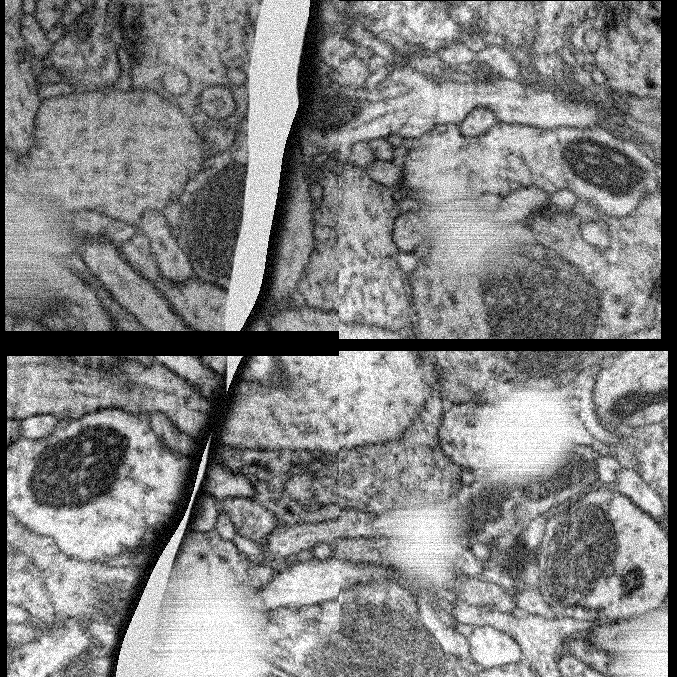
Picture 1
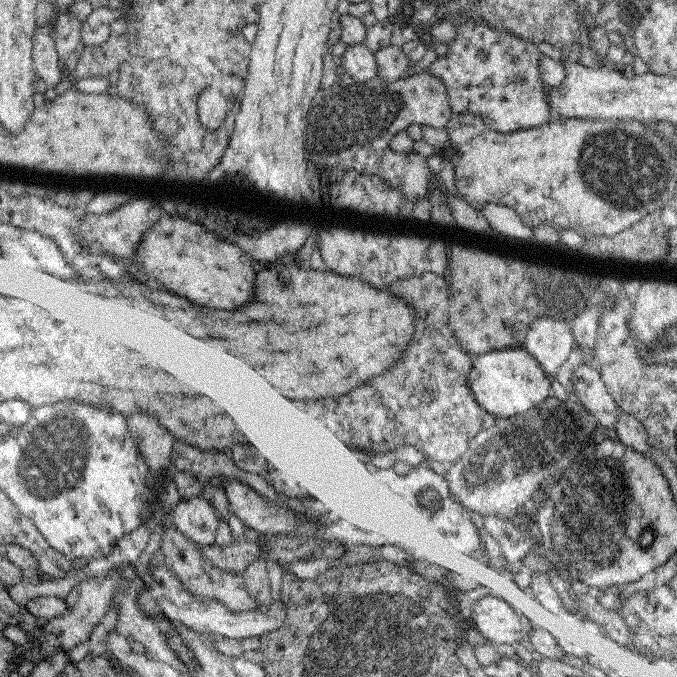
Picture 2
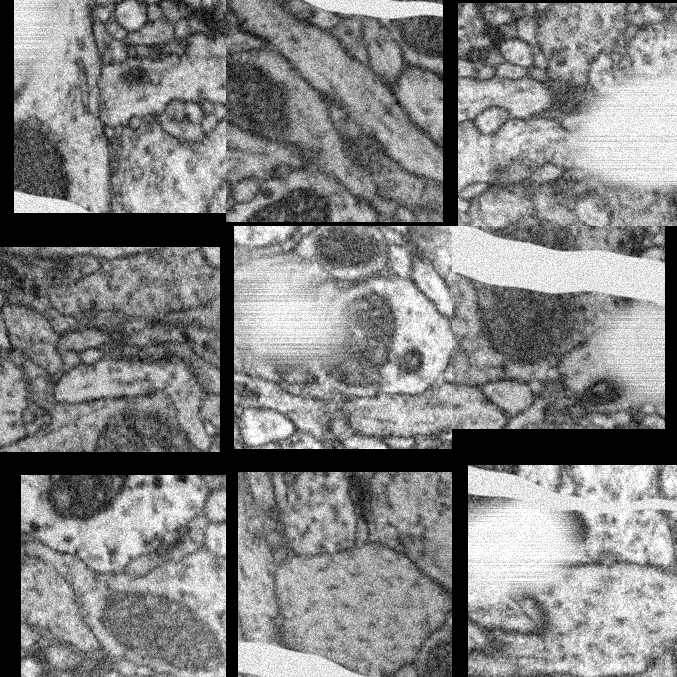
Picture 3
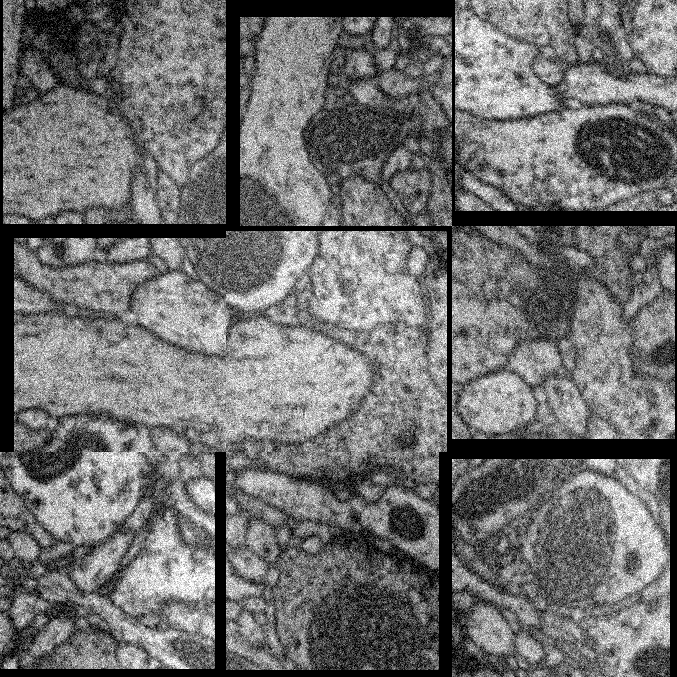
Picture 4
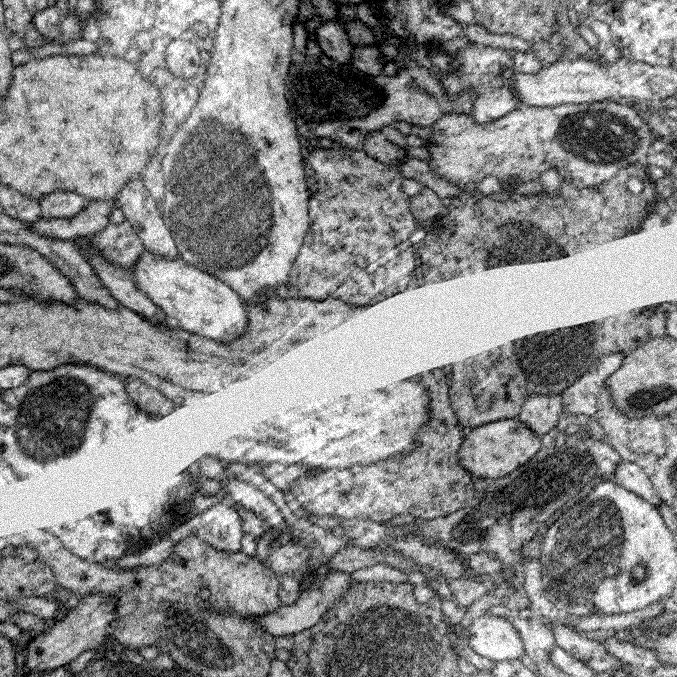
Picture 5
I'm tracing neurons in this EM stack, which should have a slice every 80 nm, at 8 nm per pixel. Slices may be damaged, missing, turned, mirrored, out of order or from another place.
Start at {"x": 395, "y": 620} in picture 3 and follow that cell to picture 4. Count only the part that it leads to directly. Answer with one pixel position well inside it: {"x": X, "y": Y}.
{"x": 74, "y": 151}

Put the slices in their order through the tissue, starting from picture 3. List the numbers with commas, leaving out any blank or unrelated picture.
3, 1, 5, 2, 4

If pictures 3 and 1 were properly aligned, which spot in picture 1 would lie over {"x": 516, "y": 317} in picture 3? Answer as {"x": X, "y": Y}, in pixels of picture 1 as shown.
{"x": 532, "y": 321}

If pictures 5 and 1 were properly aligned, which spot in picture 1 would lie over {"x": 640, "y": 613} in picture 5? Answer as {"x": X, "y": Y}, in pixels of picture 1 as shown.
{"x": 636, "y": 615}

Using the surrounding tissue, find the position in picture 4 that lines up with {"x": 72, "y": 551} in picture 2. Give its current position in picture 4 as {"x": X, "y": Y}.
{"x": 70, "y": 532}

